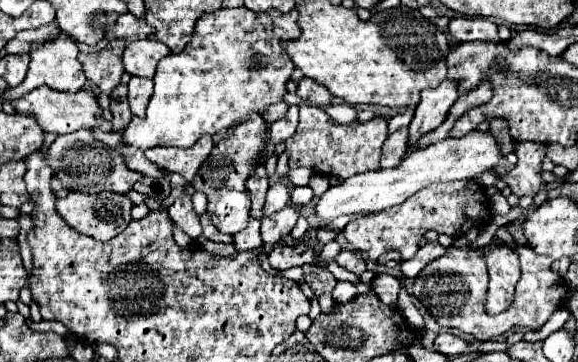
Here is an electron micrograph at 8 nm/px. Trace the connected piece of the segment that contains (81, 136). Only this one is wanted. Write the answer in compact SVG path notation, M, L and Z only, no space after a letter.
M78 130L72 134L58 136L52 142L46 158L48 158L48 164L52 166L54 174L60 178L62 186L66 186L68 190L84 192L84 194L96 194L102 190L126 194L128 190L132 190L134 182L138 182L142 178L142 174L130 170L114 150L110 150L110 148L106 148L106 144L98 142L90 134L90 130Z

